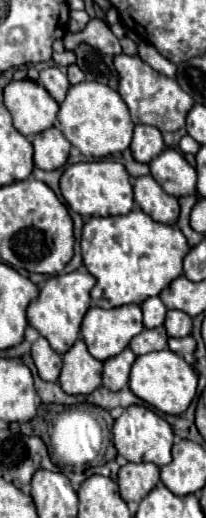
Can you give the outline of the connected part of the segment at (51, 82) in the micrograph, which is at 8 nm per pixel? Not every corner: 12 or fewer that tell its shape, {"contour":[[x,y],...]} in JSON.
{"contour":[[59,68],[41,70],[39,84],[63,102],[69,80]]}

